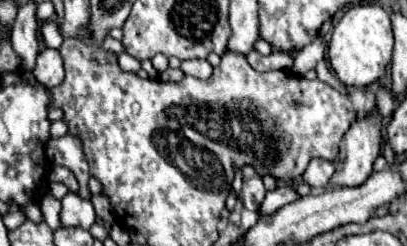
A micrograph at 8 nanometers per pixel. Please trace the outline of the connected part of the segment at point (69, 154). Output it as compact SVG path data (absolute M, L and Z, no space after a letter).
M65 134L57 140L49 140L47 148L45 148L45 154L47 154L47 160L51 164L57 164L57 166L65 166L69 168L75 176L77 176L77 182L79 182L79 190L77 194L85 200L91 198L91 192L89 192L89 166L87 166L87 160L85 160L85 154L81 150L81 140L71 136L71 134Z

